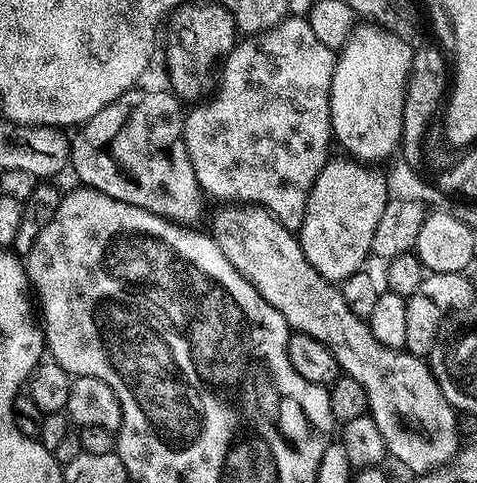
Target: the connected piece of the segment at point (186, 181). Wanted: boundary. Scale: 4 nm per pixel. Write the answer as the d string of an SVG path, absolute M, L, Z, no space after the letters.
M138 86L126 91L84 124L70 143L70 168L83 186L100 190L120 202L139 206L175 224L193 227L204 212L205 193L199 185L187 147L183 142L183 103L168 90L142 90Z

